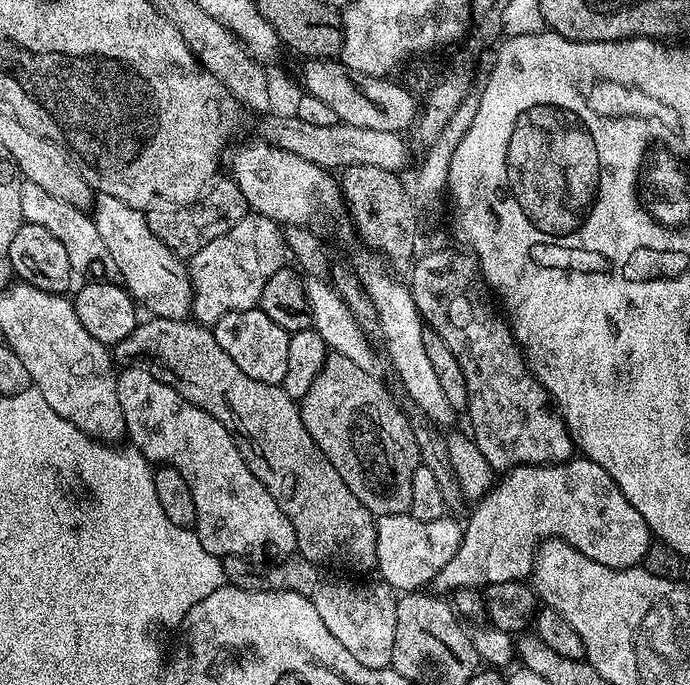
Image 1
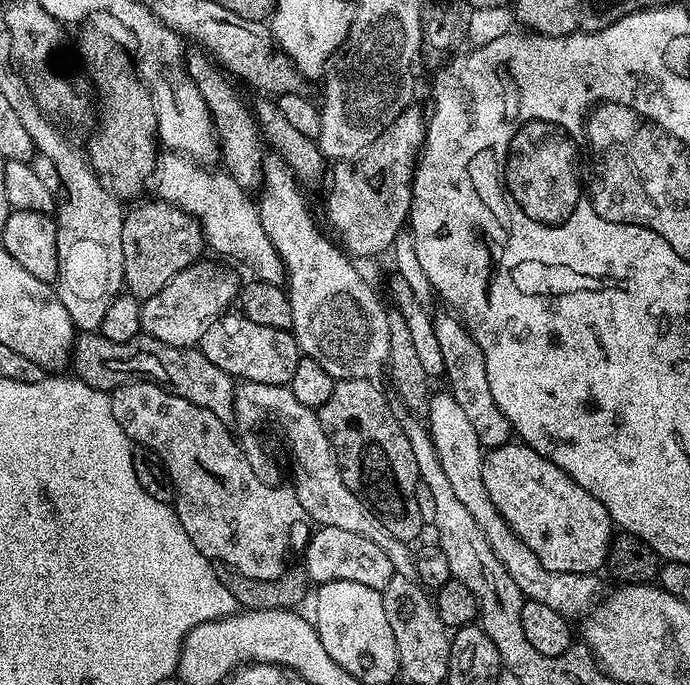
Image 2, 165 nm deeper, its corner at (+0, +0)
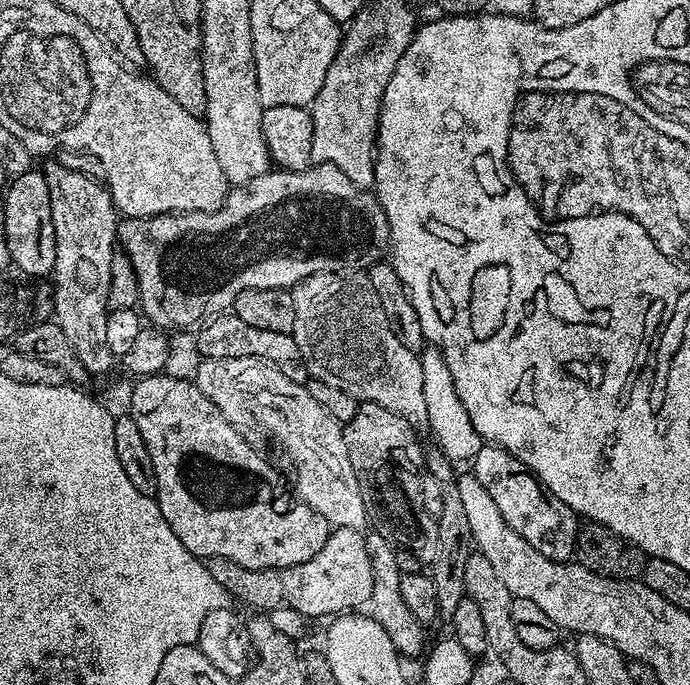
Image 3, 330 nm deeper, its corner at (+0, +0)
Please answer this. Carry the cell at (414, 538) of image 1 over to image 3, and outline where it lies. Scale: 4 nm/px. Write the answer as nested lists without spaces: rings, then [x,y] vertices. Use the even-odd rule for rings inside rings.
[[[332,528],[326,538],[326,546],[322,546],[310,562],[283,569],[282,590],[287,607],[298,610],[298,614],[306,618],[332,618],[359,609],[359,604],[367,605],[372,599],[374,574],[370,570],[367,539],[360,535],[355,528]]]

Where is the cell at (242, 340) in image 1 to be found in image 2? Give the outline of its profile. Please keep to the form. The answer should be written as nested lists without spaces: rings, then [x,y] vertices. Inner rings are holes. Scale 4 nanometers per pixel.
[[[236,310],[217,317],[202,335],[198,347],[210,362],[214,362],[214,366],[226,370],[226,374],[237,381],[250,384],[291,385],[294,370],[298,370],[302,358],[296,337],[289,329],[258,326],[258,322],[250,322],[248,316]]]

